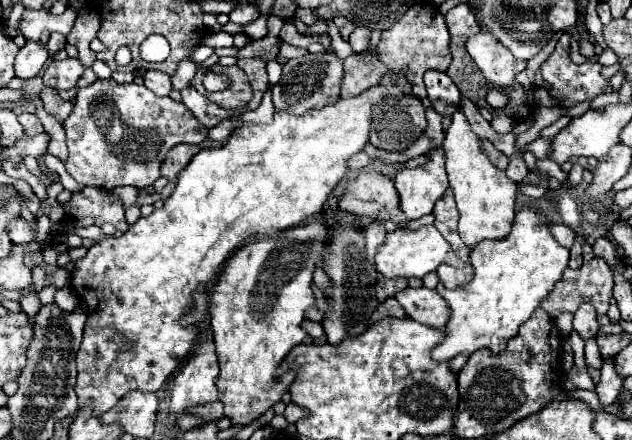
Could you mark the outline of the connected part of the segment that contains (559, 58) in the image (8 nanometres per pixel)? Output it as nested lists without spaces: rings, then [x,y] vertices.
[[[562,33],[562,37],[560,37],[558,43],[556,43],[554,53],[552,53],[552,55],[542,63],[542,67],[540,67],[544,81],[550,85],[550,89],[548,89],[550,95],[552,95],[552,97],[558,101],[558,105],[564,107],[564,109],[570,109],[570,107],[574,107],[576,103],[580,103],[580,101],[584,101],[584,99],[594,99],[594,97],[600,95],[600,93],[612,91],[610,81],[606,81],[606,79],[602,77],[602,73],[600,73],[602,65],[600,65],[598,61],[586,61],[586,63],[582,63],[582,65],[572,63],[572,59],[570,59],[570,39],[572,39],[570,33]]]

